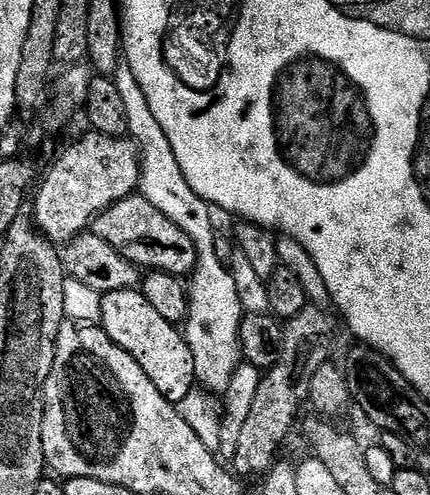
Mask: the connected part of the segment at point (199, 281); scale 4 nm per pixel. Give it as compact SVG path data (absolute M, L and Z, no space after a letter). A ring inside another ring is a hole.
M119 68L111 77L119 88L120 99L123 100L128 137L139 151L139 193L142 198L155 204L155 208L159 208L159 212L163 212L167 220L179 224L179 228L191 238L194 248L197 249L197 265L187 282L189 314L183 323L183 333L195 360L196 381L210 394L224 395L225 389L231 384L235 368L243 362L239 340L243 311L235 280L229 274L223 258L221 262L217 255L217 246L213 243L213 222L209 219L211 207L187 184L179 162L175 160L175 152L171 152L171 144L159 128L159 122L155 120L155 116L151 116L147 98L143 96L143 90L139 88L133 73L128 68Z

